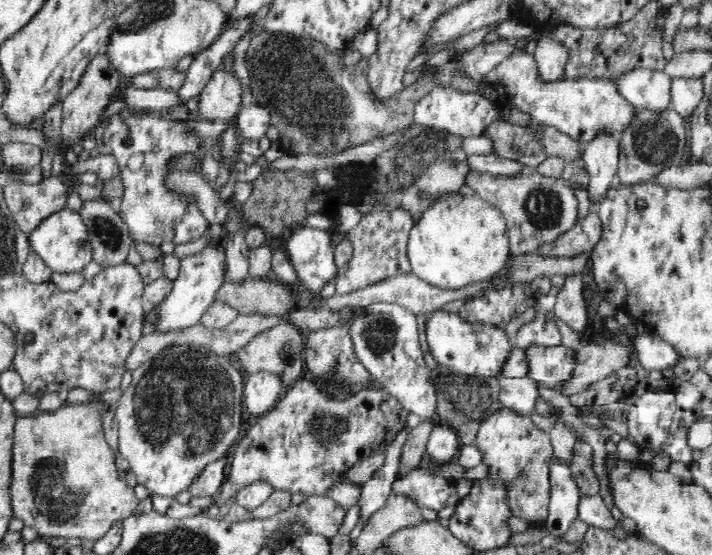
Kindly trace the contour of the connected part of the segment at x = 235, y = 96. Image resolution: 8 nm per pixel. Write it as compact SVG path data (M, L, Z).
M222 69L212 74L210 82L202 90L198 102L198 116L204 120L234 119L238 117L244 104L244 82L234 71Z

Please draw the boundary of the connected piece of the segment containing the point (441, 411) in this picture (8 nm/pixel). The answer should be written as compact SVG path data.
M438 365L431 369L431 379L436 389L438 401L438 423L451 427L463 444L475 444L479 422L489 413L498 410L500 402L499 379L468 376L455 373L451 368Z

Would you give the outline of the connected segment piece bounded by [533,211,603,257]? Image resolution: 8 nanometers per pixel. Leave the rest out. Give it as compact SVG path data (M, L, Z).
M595 211L574 224L572 230L562 234L560 238L551 244L546 244L534 253L542 255L574 256L575 254L587 253L593 250L600 242L603 234L603 223Z

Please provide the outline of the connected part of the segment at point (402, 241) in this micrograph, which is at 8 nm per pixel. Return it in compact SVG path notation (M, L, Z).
M398 209L388 211L375 211L361 218L360 223L347 233L347 239L353 245L352 258L338 270L335 278L335 294L347 296L366 286L411 272L407 248L412 228L415 226L410 213Z

